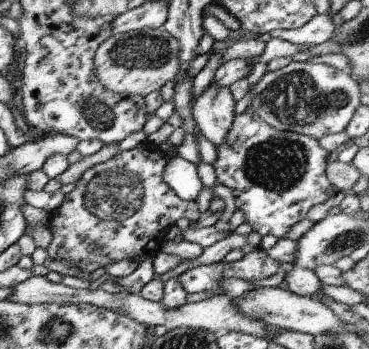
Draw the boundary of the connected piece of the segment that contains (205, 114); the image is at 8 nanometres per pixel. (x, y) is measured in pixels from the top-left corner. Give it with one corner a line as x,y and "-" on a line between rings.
211,82
207,87
193,100
191,106
192,118
197,129
208,139
215,147
223,143
227,130
233,121
233,105
231,93
227,86
218,86

